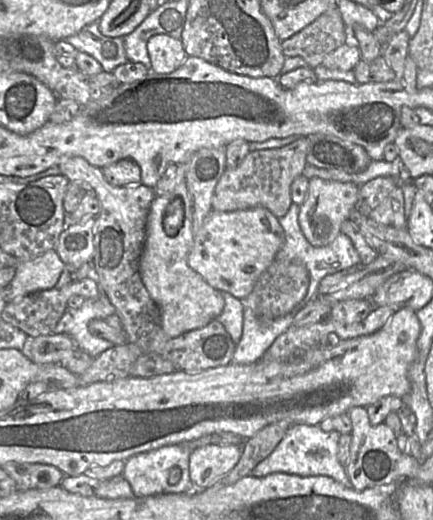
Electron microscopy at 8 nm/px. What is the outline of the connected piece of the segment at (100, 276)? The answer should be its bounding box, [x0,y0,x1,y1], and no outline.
[58,157,236,372]

